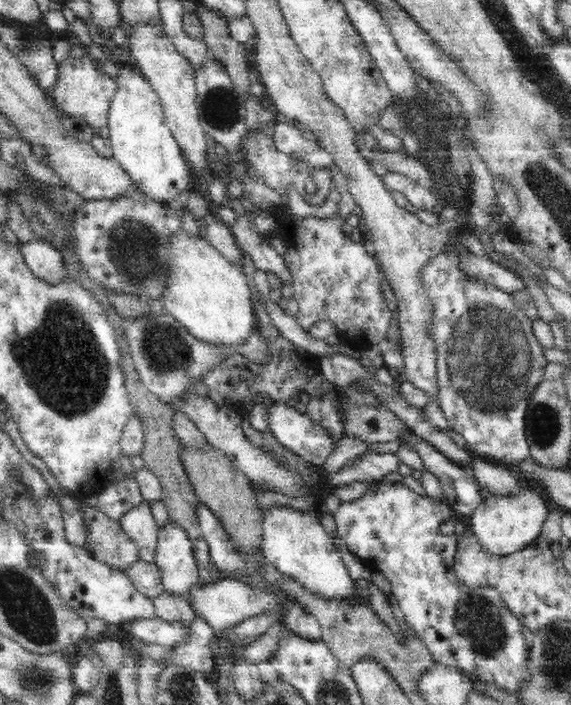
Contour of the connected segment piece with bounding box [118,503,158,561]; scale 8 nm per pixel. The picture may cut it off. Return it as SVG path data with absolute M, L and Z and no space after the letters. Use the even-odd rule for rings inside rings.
M141 503L139 506L130 508L126 513L122 513L118 521L122 530L140 545L144 561L151 561L151 554L155 549L158 526L152 518L150 507Z

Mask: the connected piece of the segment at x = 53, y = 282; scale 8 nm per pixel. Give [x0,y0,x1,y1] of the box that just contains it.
[22,240,64,286]

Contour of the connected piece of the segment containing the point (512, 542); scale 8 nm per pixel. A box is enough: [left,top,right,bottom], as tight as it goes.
[470,486,549,558]

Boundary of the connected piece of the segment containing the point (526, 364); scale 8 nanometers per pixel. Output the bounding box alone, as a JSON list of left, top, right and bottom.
[424,254,547,464]

